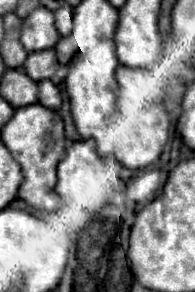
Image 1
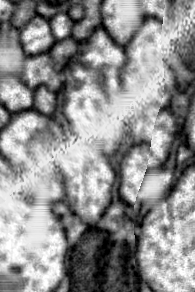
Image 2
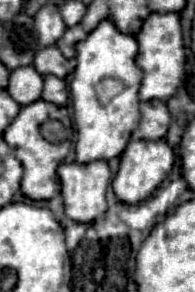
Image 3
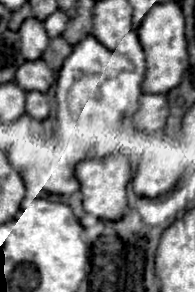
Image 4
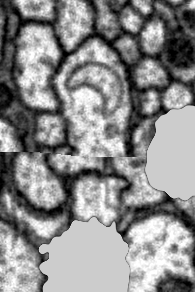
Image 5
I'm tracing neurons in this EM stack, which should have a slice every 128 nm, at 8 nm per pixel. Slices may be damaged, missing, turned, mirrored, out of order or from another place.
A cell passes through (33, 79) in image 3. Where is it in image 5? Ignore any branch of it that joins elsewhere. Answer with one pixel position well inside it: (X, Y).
(177, 98)

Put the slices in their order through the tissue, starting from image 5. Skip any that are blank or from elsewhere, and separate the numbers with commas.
5, 4, 3, 2, 1

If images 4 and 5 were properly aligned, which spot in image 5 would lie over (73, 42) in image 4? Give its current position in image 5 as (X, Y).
(115, 33)

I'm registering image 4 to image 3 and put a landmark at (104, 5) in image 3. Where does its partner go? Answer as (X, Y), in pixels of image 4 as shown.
(86, 13)

